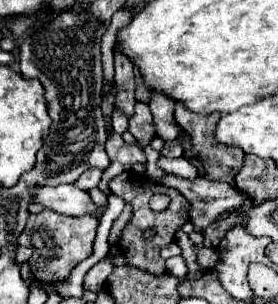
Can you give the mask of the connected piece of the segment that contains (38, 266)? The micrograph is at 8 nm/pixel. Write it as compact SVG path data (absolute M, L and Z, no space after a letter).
M46 208L40 214L30 214L28 224L18 238L18 244L32 248L30 268L32 268L34 278L48 282L48 284L68 280L68 276L76 268L76 264L80 264L84 258L88 258L92 254L96 228L98 228L98 218L94 218L94 216L72 218L72 216L56 214Z

